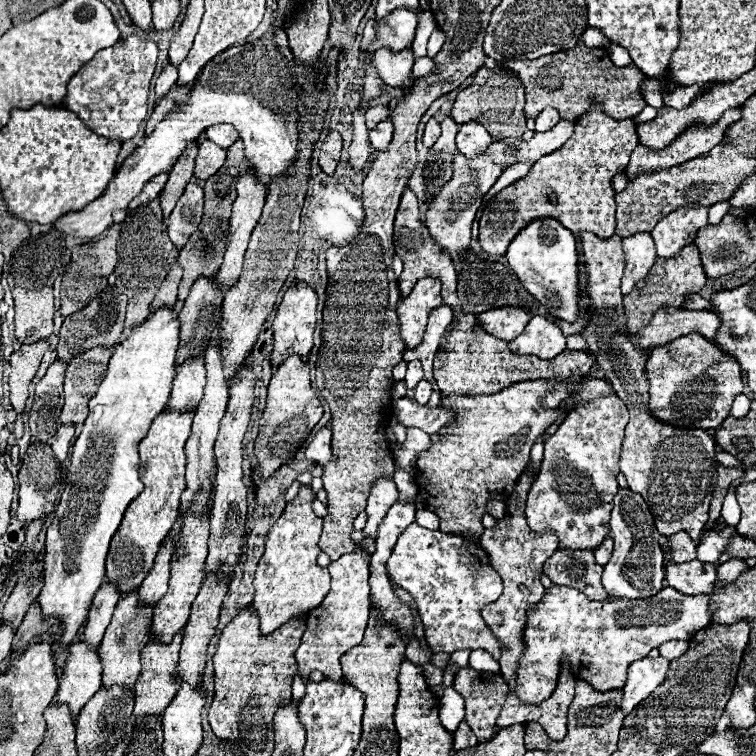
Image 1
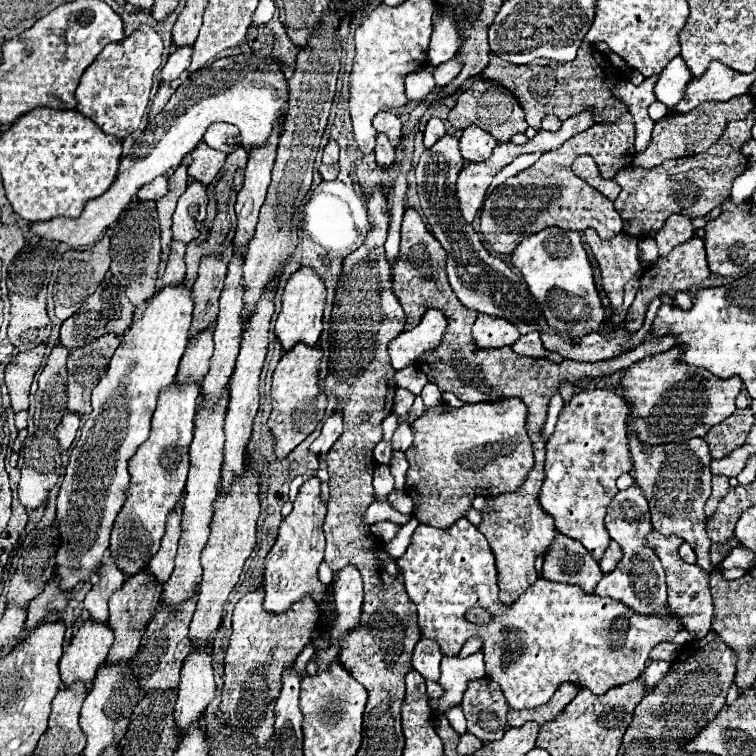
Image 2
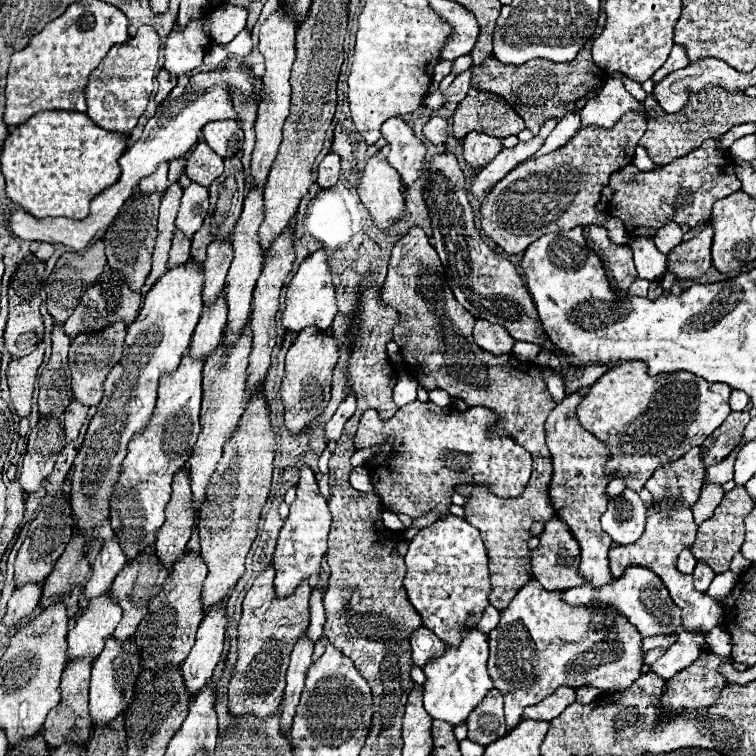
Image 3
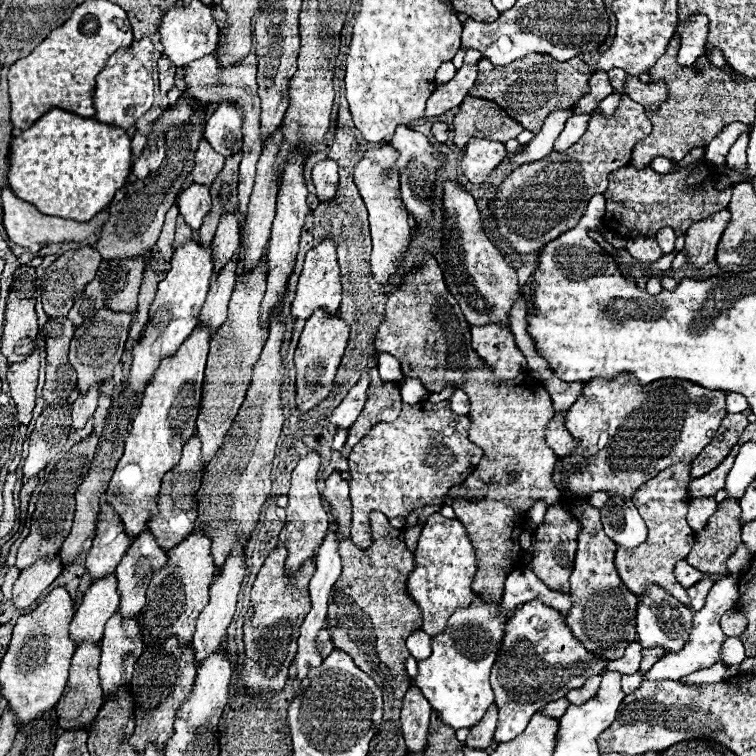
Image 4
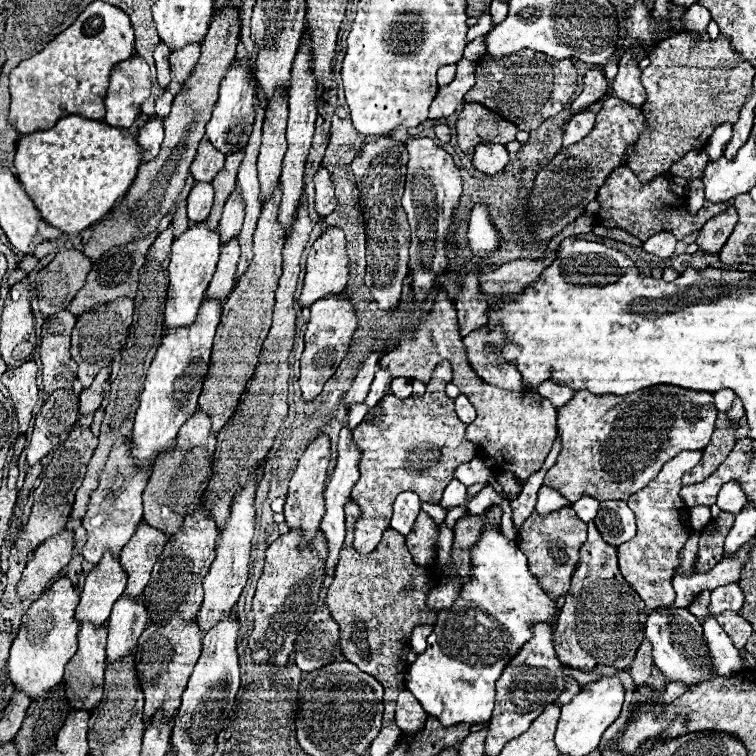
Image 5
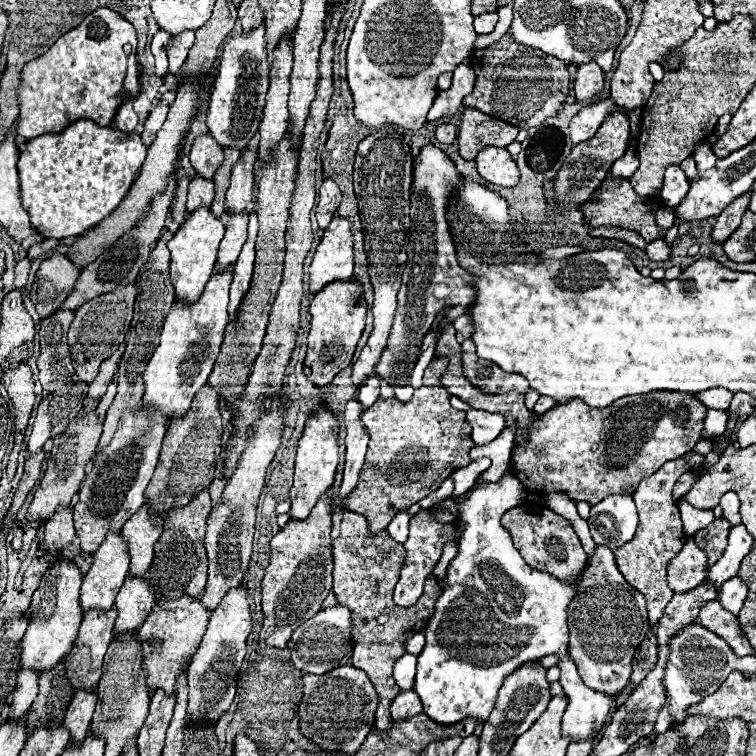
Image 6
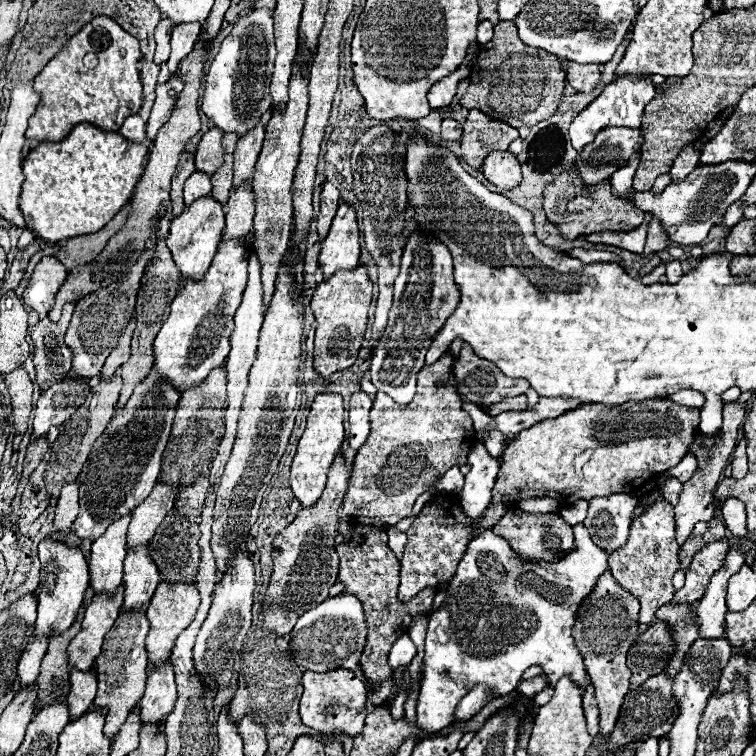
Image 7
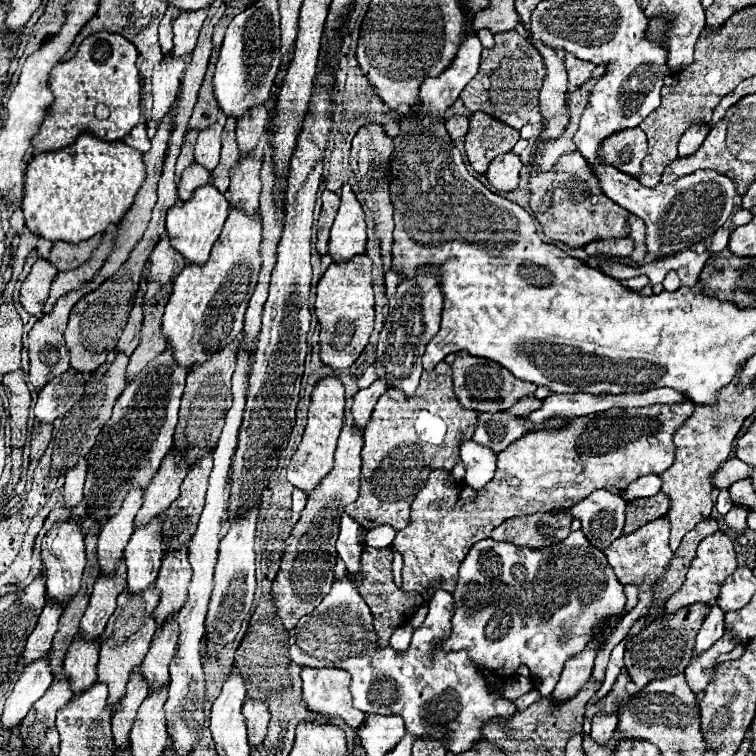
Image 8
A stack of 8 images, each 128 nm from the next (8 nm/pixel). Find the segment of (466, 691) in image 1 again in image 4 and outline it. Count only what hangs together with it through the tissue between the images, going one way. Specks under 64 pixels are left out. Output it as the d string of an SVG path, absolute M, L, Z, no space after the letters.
M492 704L484 718L470 728L470 736L466 740L466 748L480 748L480 750L486 750L490 744L492 744L492 736L494 736L494 730L496 730L496 722L498 722L498 710L496 710L496 704Z

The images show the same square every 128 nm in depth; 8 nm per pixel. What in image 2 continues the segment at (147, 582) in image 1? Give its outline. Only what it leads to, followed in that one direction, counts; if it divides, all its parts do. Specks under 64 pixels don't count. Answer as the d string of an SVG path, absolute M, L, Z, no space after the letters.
M178 500L176 508L168 514L168 522L166 522L166 534L162 538L162 544L160 544L160 550L156 552L156 556L152 556L148 568L152 572L152 576L160 582L166 582L174 570L174 558L176 558L176 550L178 550L178 540L182 536L182 512L184 512L184 506L182 506L184 500Z

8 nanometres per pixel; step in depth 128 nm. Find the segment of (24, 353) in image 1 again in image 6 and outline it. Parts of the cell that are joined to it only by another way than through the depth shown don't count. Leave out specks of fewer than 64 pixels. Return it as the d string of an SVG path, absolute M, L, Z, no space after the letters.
M20 364L14 370L6 370L2 376L2 386L6 388L14 404L14 414L16 414L14 428L18 434L24 434L30 412L34 408L34 382L30 368L26 364Z

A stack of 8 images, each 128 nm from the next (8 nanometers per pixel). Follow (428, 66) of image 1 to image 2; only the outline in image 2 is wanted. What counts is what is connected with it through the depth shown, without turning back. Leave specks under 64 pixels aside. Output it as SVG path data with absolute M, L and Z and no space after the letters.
M452 58L438 66L430 68L432 75L438 86L449 84L458 74L460 74L460 60Z

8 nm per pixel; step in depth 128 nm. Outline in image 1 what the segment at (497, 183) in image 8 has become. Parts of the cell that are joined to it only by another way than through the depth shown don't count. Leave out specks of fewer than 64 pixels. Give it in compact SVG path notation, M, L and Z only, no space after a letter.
M466 122L466 124L460 124L456 144L458 144L460 154L480 156L480 152L484 152L484 148L488 148L488 144L492 144L492 136L486 132L486 128L482 124Z

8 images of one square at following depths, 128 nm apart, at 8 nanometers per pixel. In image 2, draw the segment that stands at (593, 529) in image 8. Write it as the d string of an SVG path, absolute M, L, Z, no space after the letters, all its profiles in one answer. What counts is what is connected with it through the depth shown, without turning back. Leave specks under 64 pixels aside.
M630 486L626 490L620 490L614 500L608 504L608 512L604 518L606 530L614 542L622 546L624 558L620 560L618 568L610 574L606 574L594 588L596 596L620 600L622 604L628 604L634 612L640 612L642 616L666 616L666 582L664 582L664 568L660 560L654 556L650 548L644 546L646 534L652 530L650 524L650 512L648 512L648 500L644 498L644 492L640 488Z

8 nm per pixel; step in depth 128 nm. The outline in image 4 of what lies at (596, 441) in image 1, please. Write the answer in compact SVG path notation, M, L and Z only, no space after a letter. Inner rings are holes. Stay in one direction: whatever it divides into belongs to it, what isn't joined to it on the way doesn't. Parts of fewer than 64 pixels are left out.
M564 414L554 416L554 418L552 418L552 424L548 424L546 444L548 444L558 456L566 456L572 448L576 448L576 440L572 440L572 436L568 434L568 430L566 430L566 426L564 426ZM564 498L562 504L572 510L572 514L582 522L578 536L578 552L574 560L574 572L570 576L572 608L568 610L566 624L572 628L576 640L588 648L588 652L598 654L602 660L618 660L624 656L632 642L638 642L636 634L636 608L638 596L632 594L620 580L614 566L616 544L608 540L600 524L600 510L586 504L584 498Z

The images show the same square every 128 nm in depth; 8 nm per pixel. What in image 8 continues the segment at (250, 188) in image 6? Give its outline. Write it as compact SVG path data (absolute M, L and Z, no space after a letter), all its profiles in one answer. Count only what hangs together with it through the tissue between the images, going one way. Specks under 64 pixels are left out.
M262 104L244 112L244 118L236 122L236 140L242 156L250 154L258 146L258 142L262 140L266 122L268 122L268 110Z

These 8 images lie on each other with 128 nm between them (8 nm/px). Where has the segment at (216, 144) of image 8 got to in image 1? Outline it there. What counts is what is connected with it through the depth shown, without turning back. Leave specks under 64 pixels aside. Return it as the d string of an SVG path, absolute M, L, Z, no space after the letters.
M204 140L200 146L198 146L198 156L196 156L196 170L194 170L194 176L198 180L208 180L210 176L214 176L222 164L226 160L226 150L212 144L210 140Z

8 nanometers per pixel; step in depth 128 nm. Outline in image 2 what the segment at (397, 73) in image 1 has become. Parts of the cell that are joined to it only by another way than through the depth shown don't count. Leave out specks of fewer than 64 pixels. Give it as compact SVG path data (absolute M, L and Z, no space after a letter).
M420 70L420 72L408 74L404 80L404 86L406 86L406 96L410 100L424 102L426 96L436 88L436 82L434 82L434 76L430 74L430 70Z

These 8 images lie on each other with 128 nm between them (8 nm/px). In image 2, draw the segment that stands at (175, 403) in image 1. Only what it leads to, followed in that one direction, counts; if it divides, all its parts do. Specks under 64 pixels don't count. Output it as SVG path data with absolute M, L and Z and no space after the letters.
M216 324L212 328L206 328L206 332L196 334L188 342L188 348L182 356L182 362L180 362L180 368L176 374L176 380L200 382L206 376L206 372L210 368L210 358L214 354L214 340L212 340L214 330L216 330Z

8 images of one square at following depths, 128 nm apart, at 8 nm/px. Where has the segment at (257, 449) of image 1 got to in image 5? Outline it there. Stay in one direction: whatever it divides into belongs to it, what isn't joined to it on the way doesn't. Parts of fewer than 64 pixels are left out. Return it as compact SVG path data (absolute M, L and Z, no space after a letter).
M344 294L324 296L310 306L310 322L304 336L306 344L300 358L300 388L304 400L314 400L322 392L326 380L334 376L336 368L340 366L340 362L350 350L350 342L354 338L356 326L358 326L358 316Z

